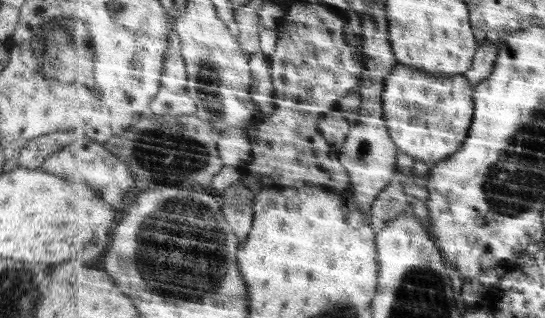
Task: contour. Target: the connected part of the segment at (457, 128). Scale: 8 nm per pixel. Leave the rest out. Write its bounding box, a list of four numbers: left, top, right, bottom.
[384,64,476,167]

